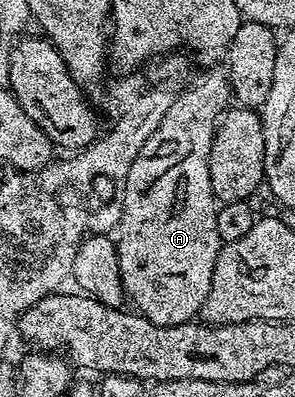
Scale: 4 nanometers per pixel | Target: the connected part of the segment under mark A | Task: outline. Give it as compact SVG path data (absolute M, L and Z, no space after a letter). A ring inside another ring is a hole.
M223 68L202 74L185 93L177 96L162 123L158 123L154 135L146 139L146 147L138 151L138 159L134 159L124 180L118 226L120 237L115 238L120 274L127 300L136 304L133 305L135 312L155 325L189 324L199 314L206 295L210 295L214 263L222 248L216 218L218 202L210 187L210 151L216 123L224 116L232 100L232 89Z

